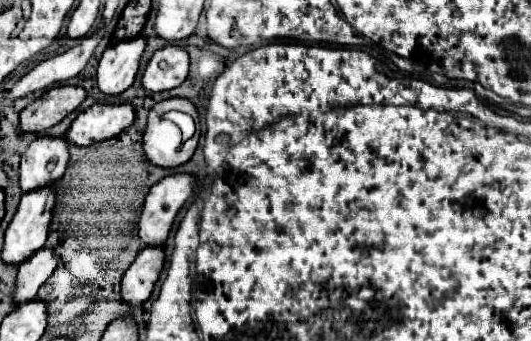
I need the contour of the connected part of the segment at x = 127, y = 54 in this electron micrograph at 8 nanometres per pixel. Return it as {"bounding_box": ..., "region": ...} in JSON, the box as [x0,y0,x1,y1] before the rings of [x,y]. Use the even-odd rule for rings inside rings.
{"bounding_box":[97,35,147,95],"region":[[[143,35],[109,45],[103,51],[103,57],[97,67],[99,89],[103,93],[117,95],[125,91],[127,87],[131,87],[145,47],[147,47],[147,39]]]}

